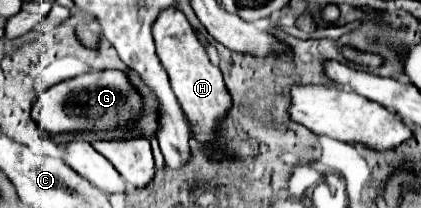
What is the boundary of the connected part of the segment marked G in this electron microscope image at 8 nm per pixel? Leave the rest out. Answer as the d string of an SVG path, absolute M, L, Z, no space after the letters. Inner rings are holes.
M107 70L75 76L47 88L33 104L33 118L51 136L67 132L99 132L119 138L135 128L135 124L143 116L143 110L145 102L131 84L129 76L121 70Z

